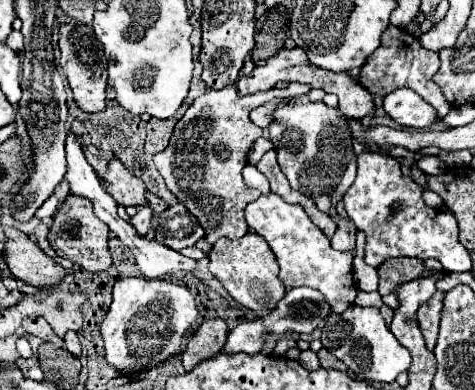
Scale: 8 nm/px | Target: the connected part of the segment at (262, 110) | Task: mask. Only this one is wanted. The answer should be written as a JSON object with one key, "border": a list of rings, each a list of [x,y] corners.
{"border":[[[271,100],[271,102],[255,108],[255,110],[251,112],[251,120],[253,120],[259,128],[267,128],[267,126],[271,124],[271,114],[275,112],[275,108],[277,108],[279,104],[283,104],[283,100]]]}

